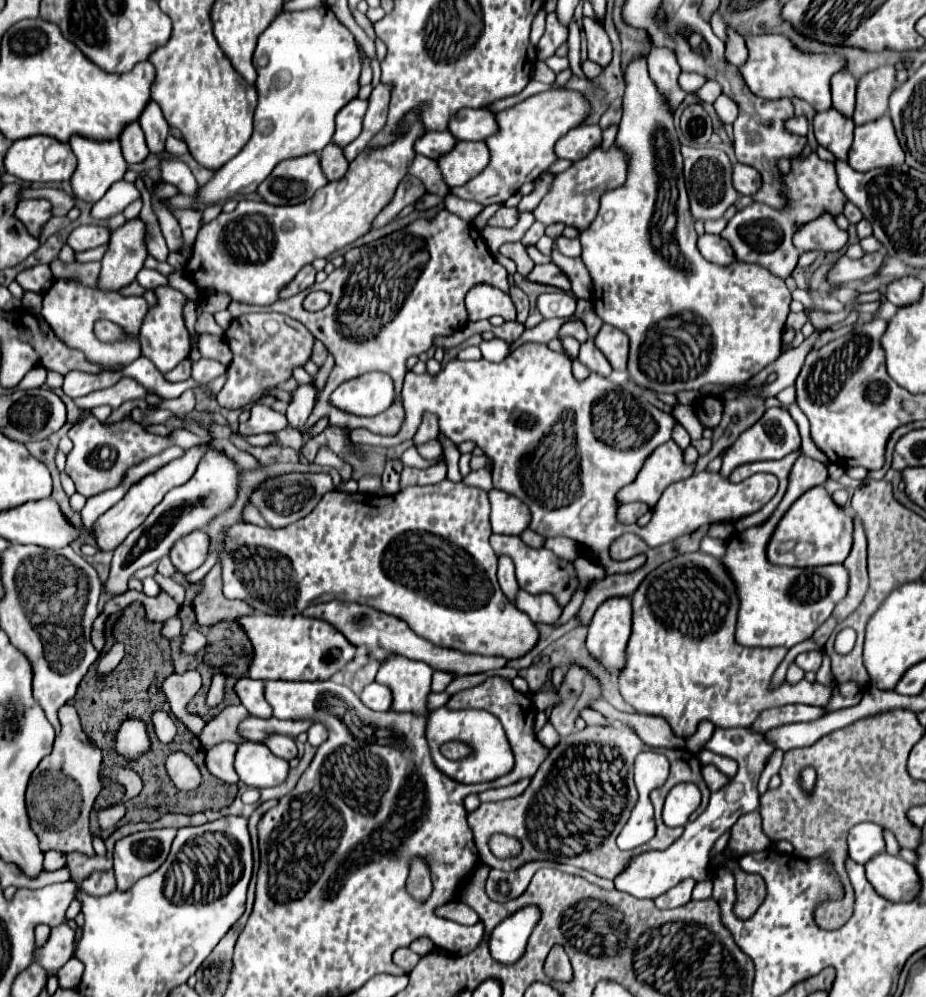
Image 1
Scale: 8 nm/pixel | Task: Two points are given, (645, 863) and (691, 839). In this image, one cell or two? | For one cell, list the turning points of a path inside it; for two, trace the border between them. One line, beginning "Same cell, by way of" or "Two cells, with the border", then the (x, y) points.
Same cell, by way of (674, 864)

